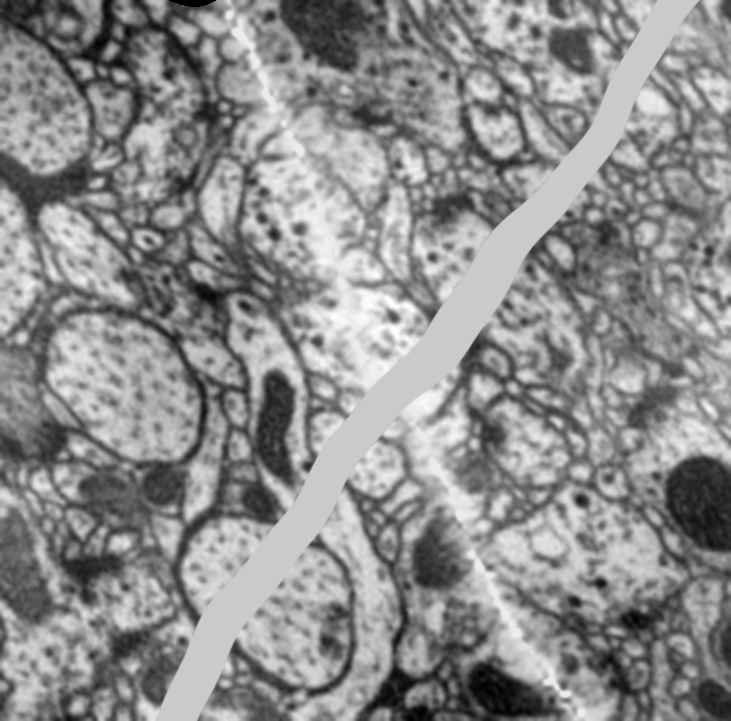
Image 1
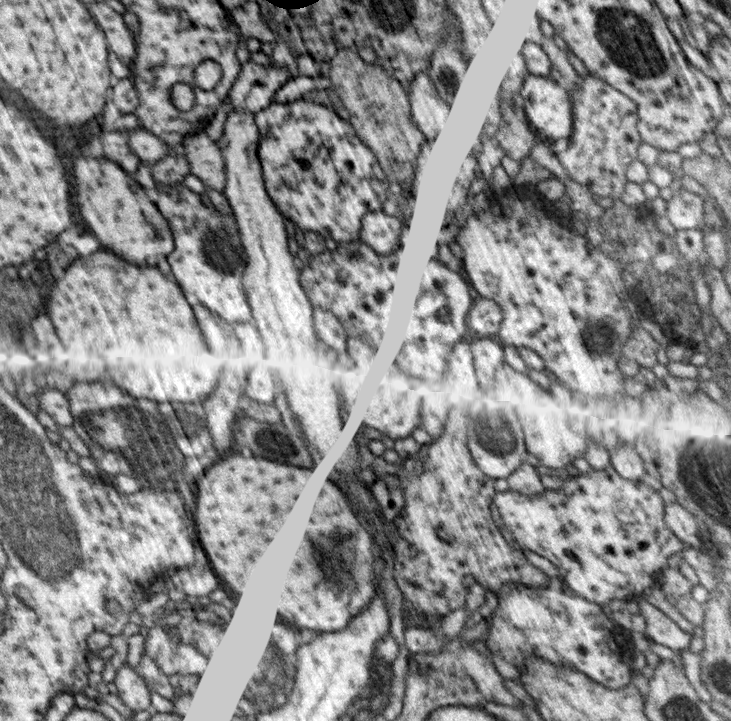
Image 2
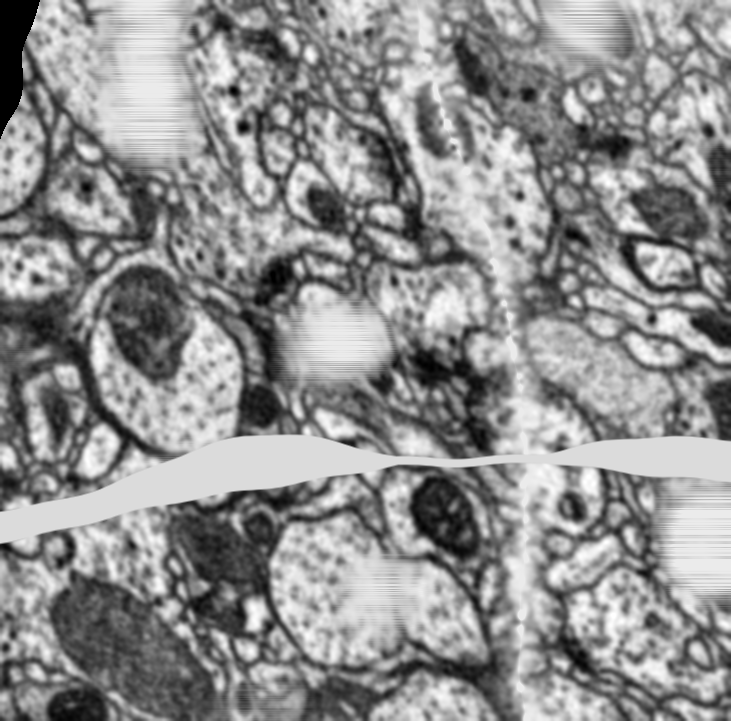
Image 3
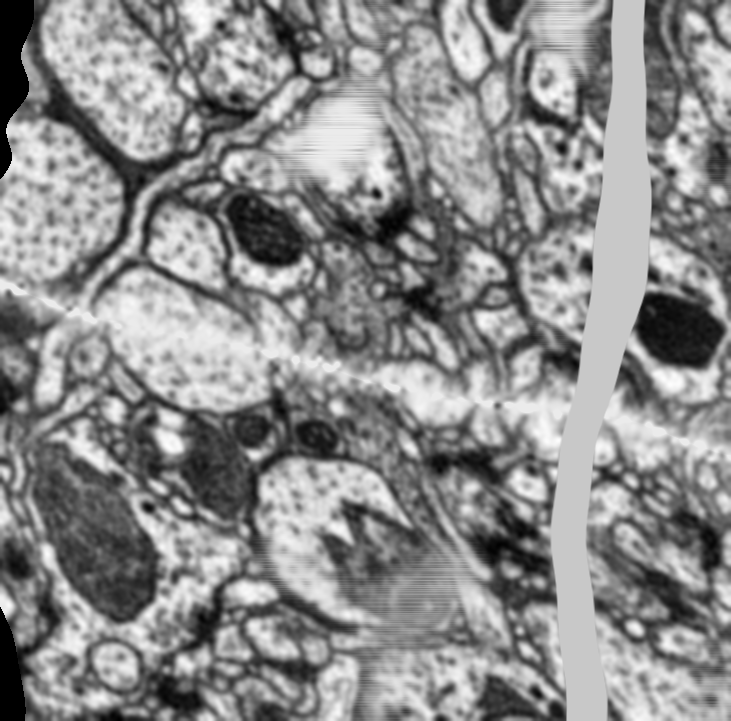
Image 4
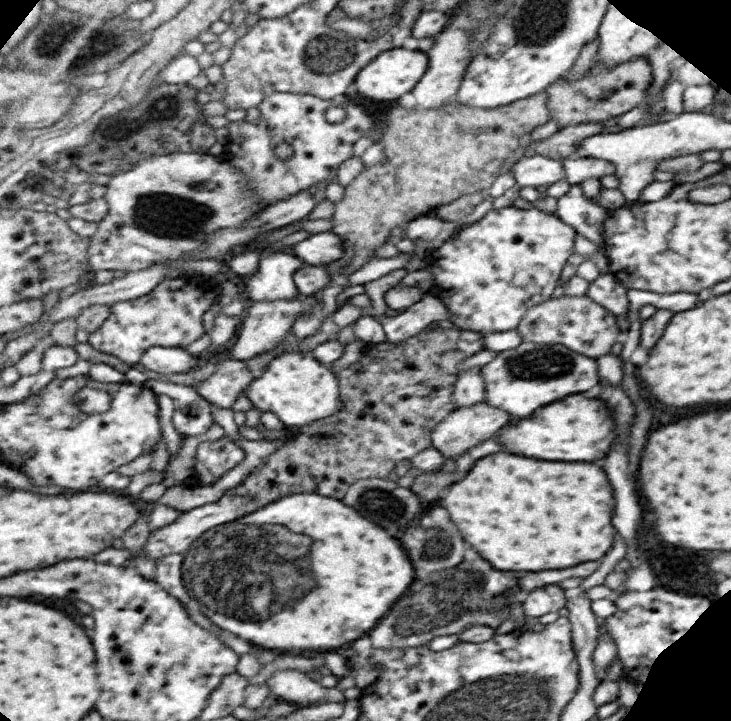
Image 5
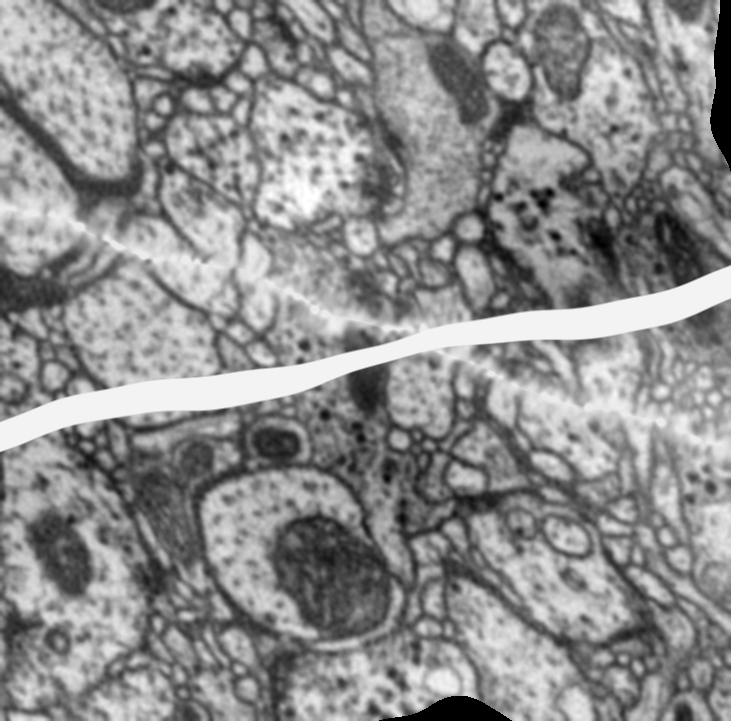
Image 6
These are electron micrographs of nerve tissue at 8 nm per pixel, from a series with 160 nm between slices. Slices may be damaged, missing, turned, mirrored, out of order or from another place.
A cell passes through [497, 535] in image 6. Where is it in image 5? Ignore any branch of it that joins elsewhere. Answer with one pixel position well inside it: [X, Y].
[50, 438]

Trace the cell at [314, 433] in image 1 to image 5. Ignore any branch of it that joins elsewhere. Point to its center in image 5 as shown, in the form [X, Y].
[297, 389]

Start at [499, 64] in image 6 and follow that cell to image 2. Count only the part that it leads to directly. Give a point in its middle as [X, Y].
[549, 107]

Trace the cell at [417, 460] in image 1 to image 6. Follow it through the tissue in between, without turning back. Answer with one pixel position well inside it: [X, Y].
[483, 447]

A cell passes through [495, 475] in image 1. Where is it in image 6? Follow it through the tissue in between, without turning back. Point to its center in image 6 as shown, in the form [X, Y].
[559, 473]

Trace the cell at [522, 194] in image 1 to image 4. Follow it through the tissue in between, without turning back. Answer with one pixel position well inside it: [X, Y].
[663, 115]

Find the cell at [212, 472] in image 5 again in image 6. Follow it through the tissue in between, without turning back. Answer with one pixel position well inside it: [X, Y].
[431, 484]

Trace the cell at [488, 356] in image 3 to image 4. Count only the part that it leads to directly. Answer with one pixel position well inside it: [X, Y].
[415, 248]

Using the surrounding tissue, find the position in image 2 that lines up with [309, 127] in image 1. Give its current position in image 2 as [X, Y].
[341, 86]

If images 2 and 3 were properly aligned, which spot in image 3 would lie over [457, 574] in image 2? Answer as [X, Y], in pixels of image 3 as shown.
[176, 208]

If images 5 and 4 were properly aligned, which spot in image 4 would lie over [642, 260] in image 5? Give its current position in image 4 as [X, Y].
[242, 77]

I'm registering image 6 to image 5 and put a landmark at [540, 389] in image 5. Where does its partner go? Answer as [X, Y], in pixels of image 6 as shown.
[195, 231]

